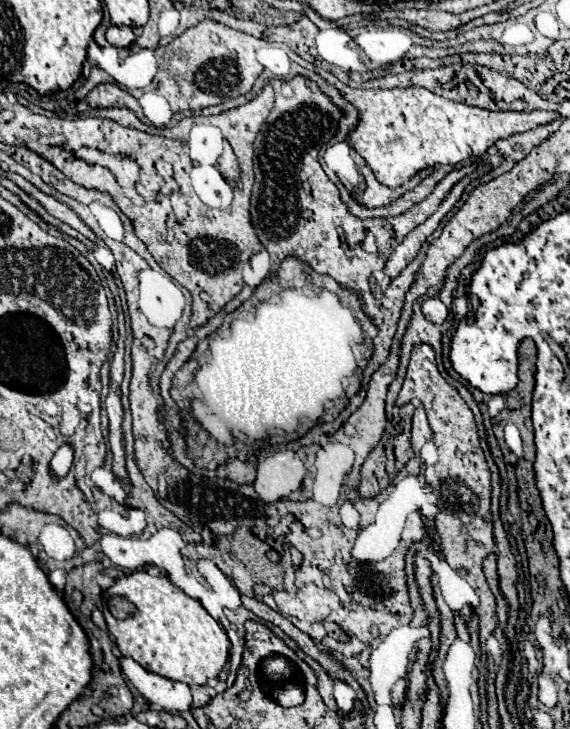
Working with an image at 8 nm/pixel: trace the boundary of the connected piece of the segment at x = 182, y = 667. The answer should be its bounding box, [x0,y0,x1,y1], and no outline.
[104,571,230,685]

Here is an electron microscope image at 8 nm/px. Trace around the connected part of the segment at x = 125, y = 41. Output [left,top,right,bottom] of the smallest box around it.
[106,25,136,48]

